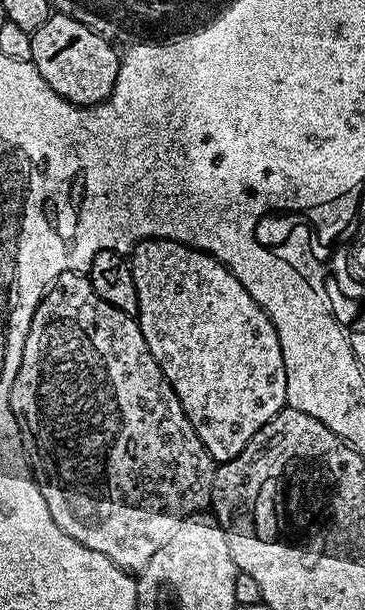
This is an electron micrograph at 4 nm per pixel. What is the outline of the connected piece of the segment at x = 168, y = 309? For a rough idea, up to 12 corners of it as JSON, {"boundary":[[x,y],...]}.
{"boundary":[[131,251],[143,340],[214,463],[287,406],[273,322],[218,258]]}

